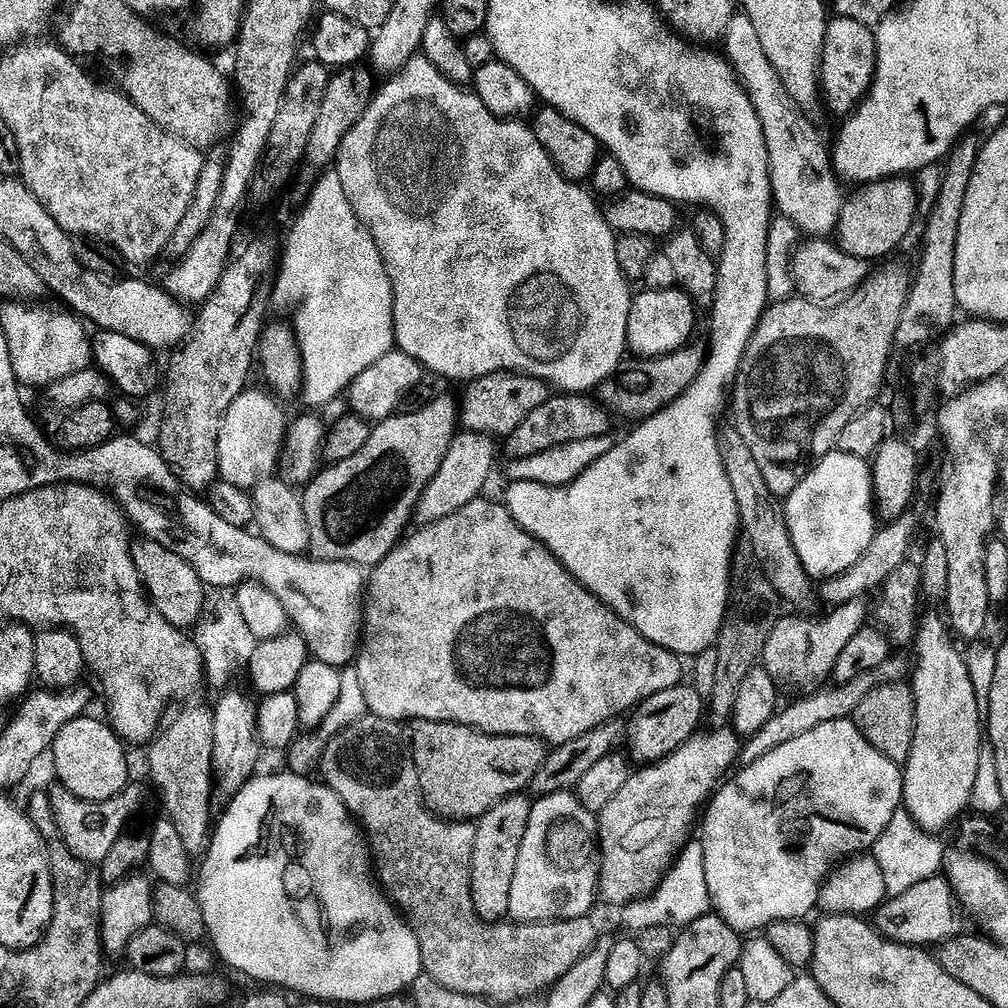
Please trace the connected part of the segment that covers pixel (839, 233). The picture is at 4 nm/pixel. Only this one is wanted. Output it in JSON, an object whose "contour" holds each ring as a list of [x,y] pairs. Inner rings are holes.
{"contour":[[[893,176],[891,180],[876,180],[855,191],[845,199],[834,240],[846,254],[875,262],[890,255],[911,234],[918,219],[916,185],[904,176]]]}

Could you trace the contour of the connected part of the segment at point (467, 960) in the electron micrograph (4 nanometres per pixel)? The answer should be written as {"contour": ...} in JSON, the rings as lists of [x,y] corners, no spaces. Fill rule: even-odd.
{"contour":[[[364,714],[361,720],[348,724],[339,729],[337,736],[326,746],[322,776],[329,788],[334,789],[342,798],[342,802],[352,813],[353,817],[362,825],[367,839],[370,841],[370,851],[374,861],[374,871],[389,897],[394,901],[401,913],[410,921],[412,929],[416,931],[418,946],[424,963],[423,971],[433,976],[439,984],[446,986],[451,992],[461,992],[464,996],[479,996],[493,1002],[499,1000],[516,1000],[519,996],[528,996],[539,988],[547,989],[564,976],[570,966],[574,966],[581,960],[592,947],[598,942],[596,937],[596,924],[591,915],[573,920],[539,920],[533,924],[522,924],[519,922],[493,922],[485,920],[474,906],[472,897],[472,851],[474,850],[474,838],[476,829],[468,822],[453,822],[448,818],[441,818],[437,813],[430,810],[424,801],[424,794],[420,791],[420,781],[415,775],[404,776],[404,760],[406,764],[406,732],[395,720],[383,720],[380,716]]]}

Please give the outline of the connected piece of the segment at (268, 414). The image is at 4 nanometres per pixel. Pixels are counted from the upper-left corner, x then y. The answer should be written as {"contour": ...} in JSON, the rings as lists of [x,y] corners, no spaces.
{"contour":[[[252,391],[243,392],[220,420],[219,479],[239,486],[255,485],[261,477],[271,477],[277,471],[286,433],[286,419],[284,420],[283,410],[266,393]]]}

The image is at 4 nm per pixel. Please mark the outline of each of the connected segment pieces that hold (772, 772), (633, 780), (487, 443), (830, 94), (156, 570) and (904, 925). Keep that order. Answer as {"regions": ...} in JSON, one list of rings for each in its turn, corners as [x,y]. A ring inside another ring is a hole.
{"regions":[[[[852,718],[814,726],[814,730],[810,730],[810,734],[802,734],[802,738],[794,738],[794,742],[786,742],[782,746],[778,746],[778,750],[770,750],[770,754],[758,758],[758,762],[745,764],[739,770],[741,772],[724,789],[721,787],[711,797],[710,803],[707,805],[707,808],[709,807],[708,813],[705,816],[703,813],[702,816],[702,822],[704,818],[702,839],[705,846],[706,880],[709,882],[715,911],[735,932],[741,934],[759,933],[756,932],[759,928],[761,930],[767,929],[773,921],[803,921],[808,918],[806,916],[810,915],[812,911],[816,912],[819,905],[820,890],[824,881],[831,876],[833,869],[845,858],[867,853],[878,842],[878,838],[884,833],[886,826],[890,826],[890,818],[894,818],[894,814],[901,811],[902,808],[904,774],[901,765],[881,754],[865,738],[863,732],[860,731],[859,723]]],[[[720,726],[720,729],[718,729],[717,732],[708,732],[704,735],[701,733],[693,736],[692,739],[687,740],[678,750],[674,750],[668,756],[664,757],[664,759],[649,763],[647,766],[644,766],[648,768],[642,769],[641,772],[633,771],[631,775],[629,775],[626,786],[622,786],[622,790],[618,790],[618,794],[614,794],[614,798],[610,798],[610,802],[602,813],[602,867],[600,870],[600,879],[602,881],[603,899],[605,896],[610,903],[616,904],[616,906],[623,906],[630,903],[632,900],[637,900],[640,897],[646,896],[656,888],[668,869],[672,867],[673,861],[680,855],[681,849],[689,839],[690,834],[688,834],[688,827],[691,826],[695,818],[696,821],[698,818],[698,812],[696,816],[696,807],[698,807],[700,803],[703,805],[705,801],[709,799],[709,796],[717,787],[716,782],[719,780],[720,776],[732,763],[735,765],[737,761],[739,761],[741,747],[741,737],[737,735],[731,727]]],[[[461,431],[452,440],[450,450],[442,462],[442,466],[420,495],[414,513],[421,525],[427,526],[462,510],[471,500],[477,499],[480,492],[488,484],[488,475],[496,464],[496,448],[487,436],[479,436],[476,432]]],[[[836,16],[829,19],[824,49],[820,51],[819,91],[822,104],[839,118],[856,111],[861,100],[872,89],[872,79],[876,77],[876,34],[869,25],[854,22],[850,18]]],[[[145,539],[143,543],[141,548],[133,547],[131,554],[152,607],[163,614],[176,628],[188,630],[188,627],[199,618],[200,611],[205,611],[205,584],[185,560],[178,558],[178,554],[166,550],[166,546],[155,544],[149,539]]],[[[937,874],[926,878],[926,882],[918,882],[918,886],[906,890],[906,894],[884,900],[874,912],[874,923],[889,940],[896,940],[899,944],[939,946],[965,931],[959,906],[961,907],[952,881]]]]}

